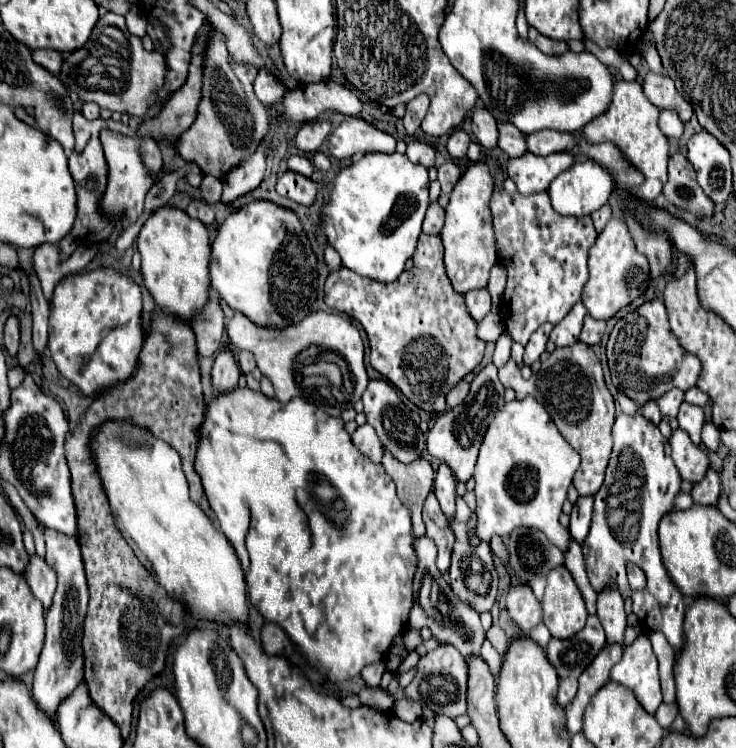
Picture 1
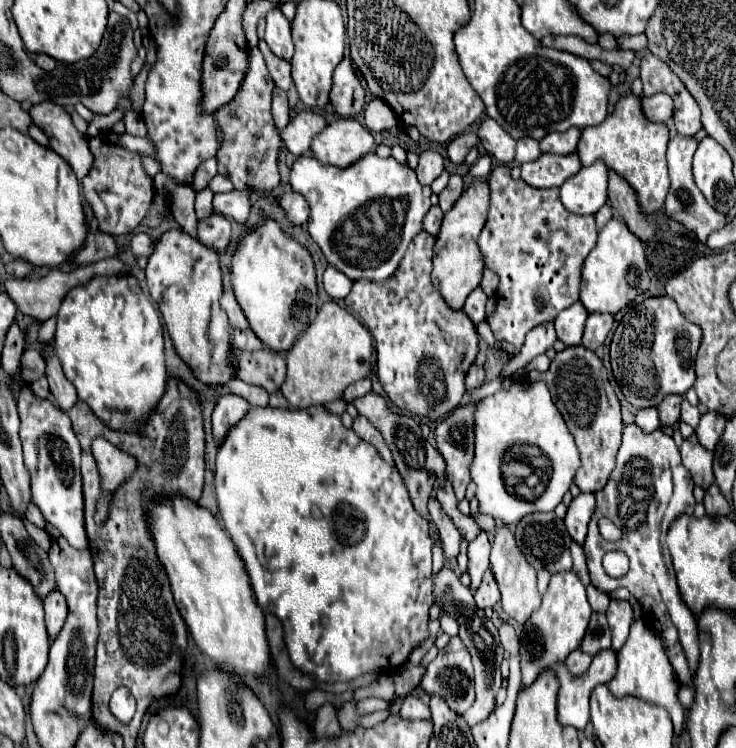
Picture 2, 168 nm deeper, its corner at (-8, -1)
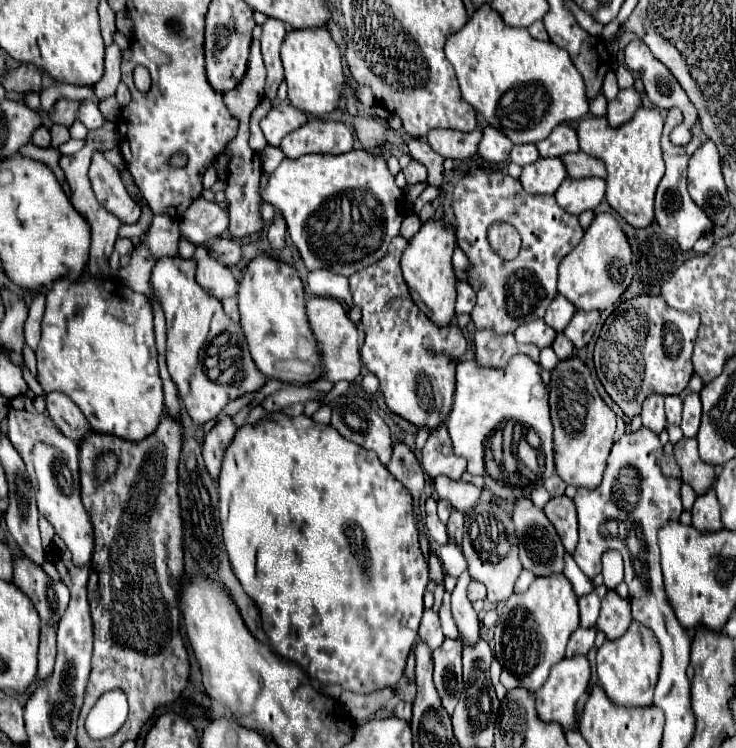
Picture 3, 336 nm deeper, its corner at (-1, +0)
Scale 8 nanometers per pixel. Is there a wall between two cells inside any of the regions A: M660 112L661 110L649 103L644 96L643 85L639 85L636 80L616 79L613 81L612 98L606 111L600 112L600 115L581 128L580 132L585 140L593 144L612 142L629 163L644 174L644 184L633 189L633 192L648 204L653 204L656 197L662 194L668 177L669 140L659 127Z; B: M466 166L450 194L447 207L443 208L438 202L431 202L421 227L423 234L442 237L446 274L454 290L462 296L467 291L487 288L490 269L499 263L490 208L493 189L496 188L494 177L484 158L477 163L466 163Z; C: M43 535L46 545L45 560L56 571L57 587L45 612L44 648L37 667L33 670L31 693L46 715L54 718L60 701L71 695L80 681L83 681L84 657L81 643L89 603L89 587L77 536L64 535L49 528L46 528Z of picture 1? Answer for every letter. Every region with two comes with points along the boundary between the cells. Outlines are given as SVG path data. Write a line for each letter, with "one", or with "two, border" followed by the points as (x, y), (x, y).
A: one
B: two, border (445, 208), (444, 222), (439, 232), (440, 235)
C: one

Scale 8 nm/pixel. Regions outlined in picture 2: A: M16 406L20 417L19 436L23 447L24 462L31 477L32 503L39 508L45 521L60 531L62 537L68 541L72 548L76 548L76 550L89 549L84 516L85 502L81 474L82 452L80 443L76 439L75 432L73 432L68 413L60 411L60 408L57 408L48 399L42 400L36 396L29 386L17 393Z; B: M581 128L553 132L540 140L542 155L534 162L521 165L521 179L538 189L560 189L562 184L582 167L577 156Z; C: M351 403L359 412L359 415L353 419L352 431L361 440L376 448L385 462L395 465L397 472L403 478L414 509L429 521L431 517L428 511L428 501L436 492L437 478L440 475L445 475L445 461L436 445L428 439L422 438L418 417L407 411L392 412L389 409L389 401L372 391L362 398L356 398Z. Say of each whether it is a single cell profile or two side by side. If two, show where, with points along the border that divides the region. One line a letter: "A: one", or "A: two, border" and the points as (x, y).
A: one
B: two, border (543, 153), (559, 155), (576, 153)
C: two, border (359, 415), (366, 416), (377, 427), (392, 454), (395, 464)

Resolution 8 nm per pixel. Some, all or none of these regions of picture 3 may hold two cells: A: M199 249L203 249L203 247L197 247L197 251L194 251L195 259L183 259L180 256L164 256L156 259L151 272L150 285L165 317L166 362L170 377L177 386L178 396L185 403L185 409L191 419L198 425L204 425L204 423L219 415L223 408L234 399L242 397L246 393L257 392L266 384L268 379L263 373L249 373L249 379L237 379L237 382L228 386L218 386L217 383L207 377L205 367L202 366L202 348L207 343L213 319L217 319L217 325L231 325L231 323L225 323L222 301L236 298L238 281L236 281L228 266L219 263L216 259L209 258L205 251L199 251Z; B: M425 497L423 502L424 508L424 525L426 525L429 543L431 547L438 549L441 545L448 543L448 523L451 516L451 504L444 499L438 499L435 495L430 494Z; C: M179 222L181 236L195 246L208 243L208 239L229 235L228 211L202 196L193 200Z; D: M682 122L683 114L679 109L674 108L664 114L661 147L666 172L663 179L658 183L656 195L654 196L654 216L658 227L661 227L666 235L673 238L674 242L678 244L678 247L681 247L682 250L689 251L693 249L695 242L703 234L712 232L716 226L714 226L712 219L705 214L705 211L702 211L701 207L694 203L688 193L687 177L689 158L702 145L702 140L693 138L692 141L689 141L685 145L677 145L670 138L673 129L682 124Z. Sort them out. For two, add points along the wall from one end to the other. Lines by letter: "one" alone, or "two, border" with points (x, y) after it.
A: two, border (195, 259), (196, 281), (221, 302)
B: two, border (438, 499), (436, 501), (436, 515), (446, 528)
C: one
D: one

